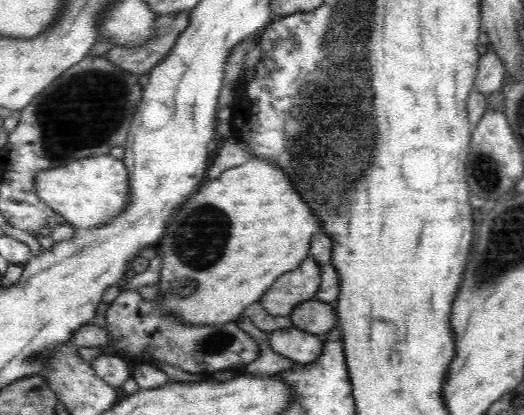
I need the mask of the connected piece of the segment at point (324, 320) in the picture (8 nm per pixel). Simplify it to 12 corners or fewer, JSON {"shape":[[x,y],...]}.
{"shape":[[316,298],[291,310],[292,326],[314,335],[333,330],[336,305]]}

